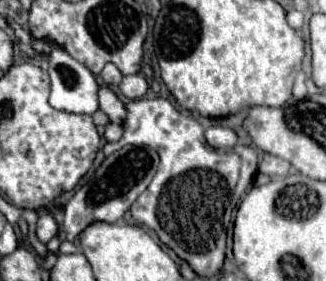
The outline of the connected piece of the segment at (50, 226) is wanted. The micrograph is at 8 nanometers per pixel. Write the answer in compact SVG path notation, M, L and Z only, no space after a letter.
M43 215L43 217L39 217L39 221L37 221L37 237L39 237L39 241L41 243L47 243L51 237L55 237L57 235L57 223L55 223L55 219L53 219L53 215Z

